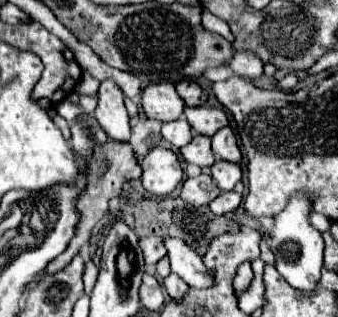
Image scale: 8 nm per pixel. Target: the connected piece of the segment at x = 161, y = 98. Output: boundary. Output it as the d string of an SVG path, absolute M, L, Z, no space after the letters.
M154 83L142 91L142 109L148 119L176 121L184 111L184 101L172 83Z

